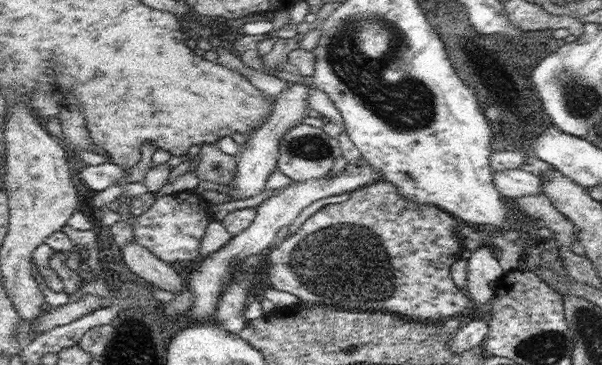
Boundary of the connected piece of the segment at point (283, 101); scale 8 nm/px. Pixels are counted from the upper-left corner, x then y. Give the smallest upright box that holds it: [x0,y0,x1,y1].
[226,82,310,201]

